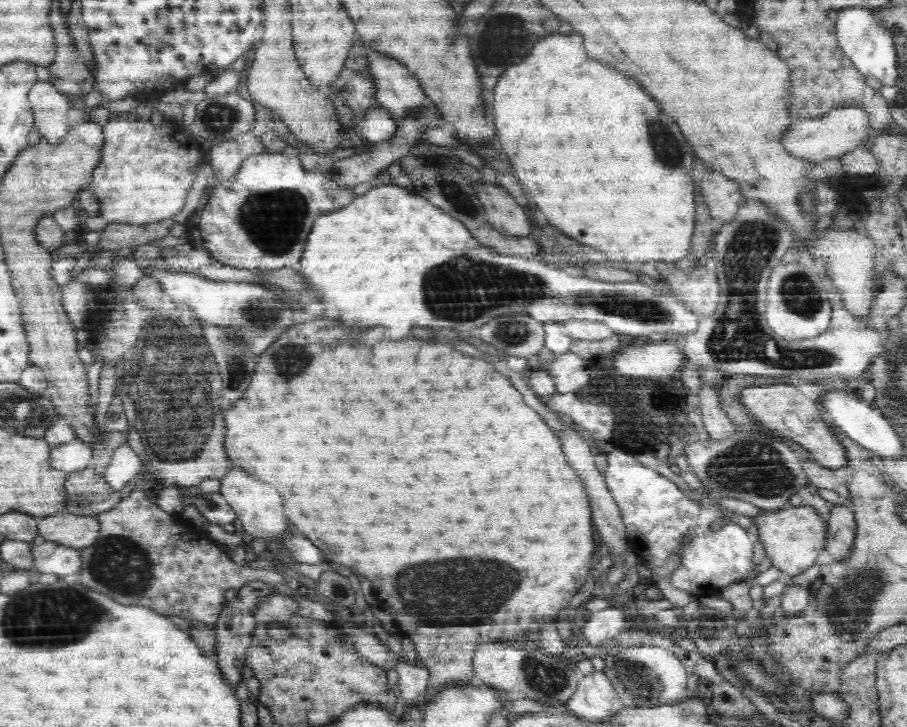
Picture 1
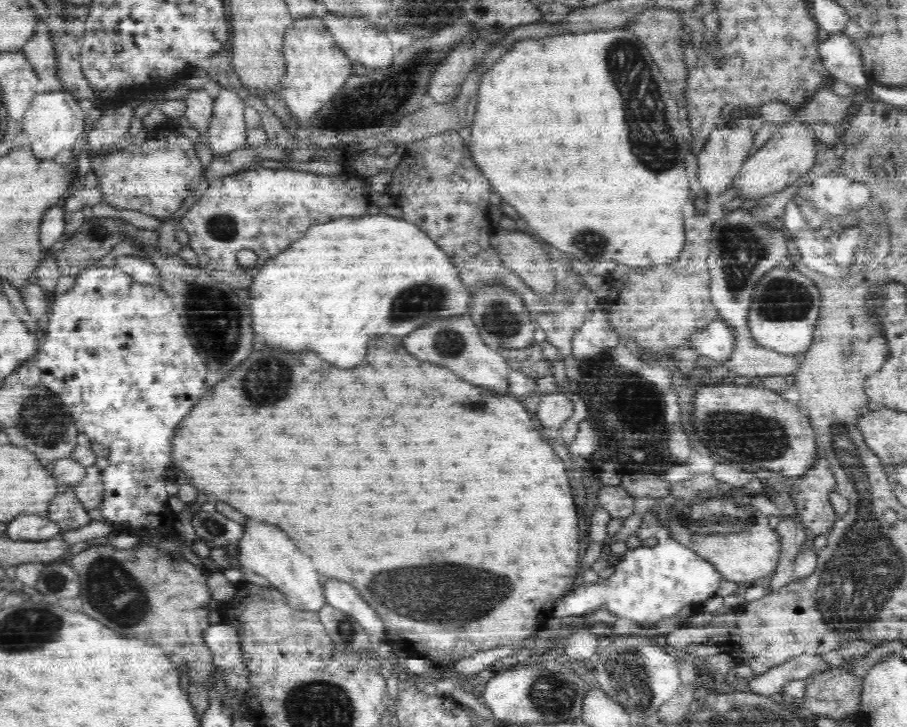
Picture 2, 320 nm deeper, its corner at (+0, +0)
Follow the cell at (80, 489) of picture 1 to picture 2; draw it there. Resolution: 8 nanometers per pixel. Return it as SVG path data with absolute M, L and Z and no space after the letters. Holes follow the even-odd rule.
M72 487L62 493L58 493L52 499L47 516L63 531L76 530L76 528L86 526L92 521L82 503L74 496Z

